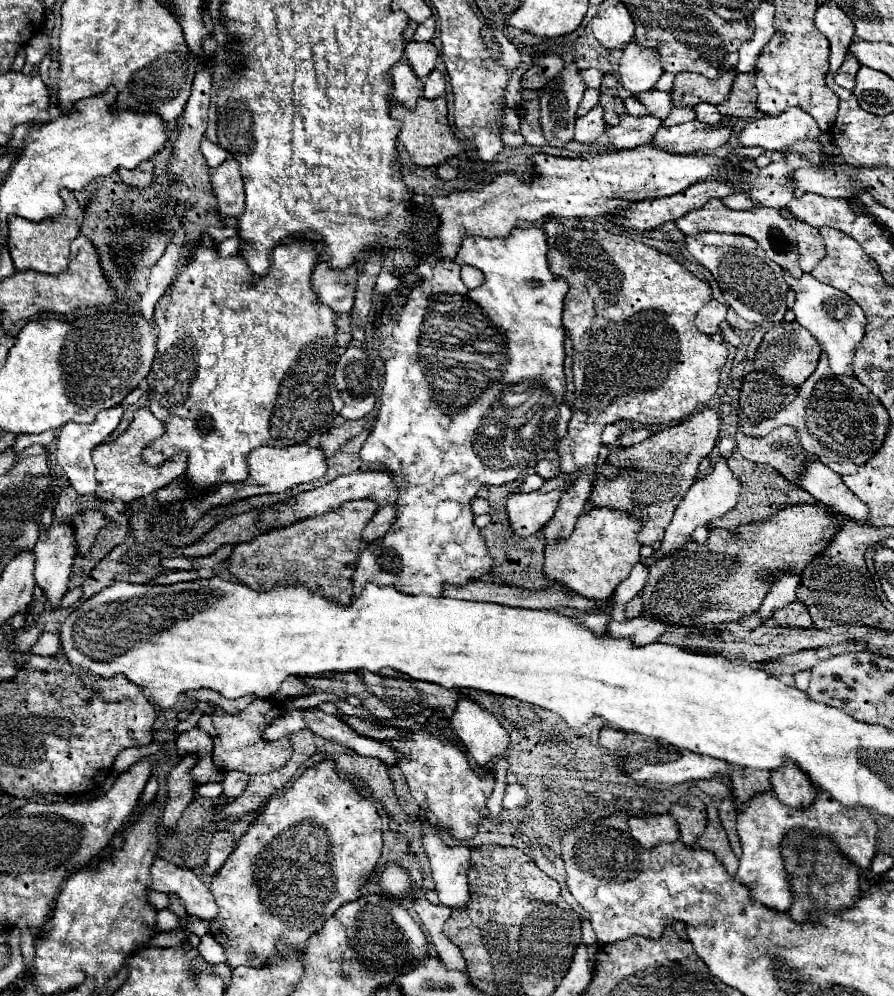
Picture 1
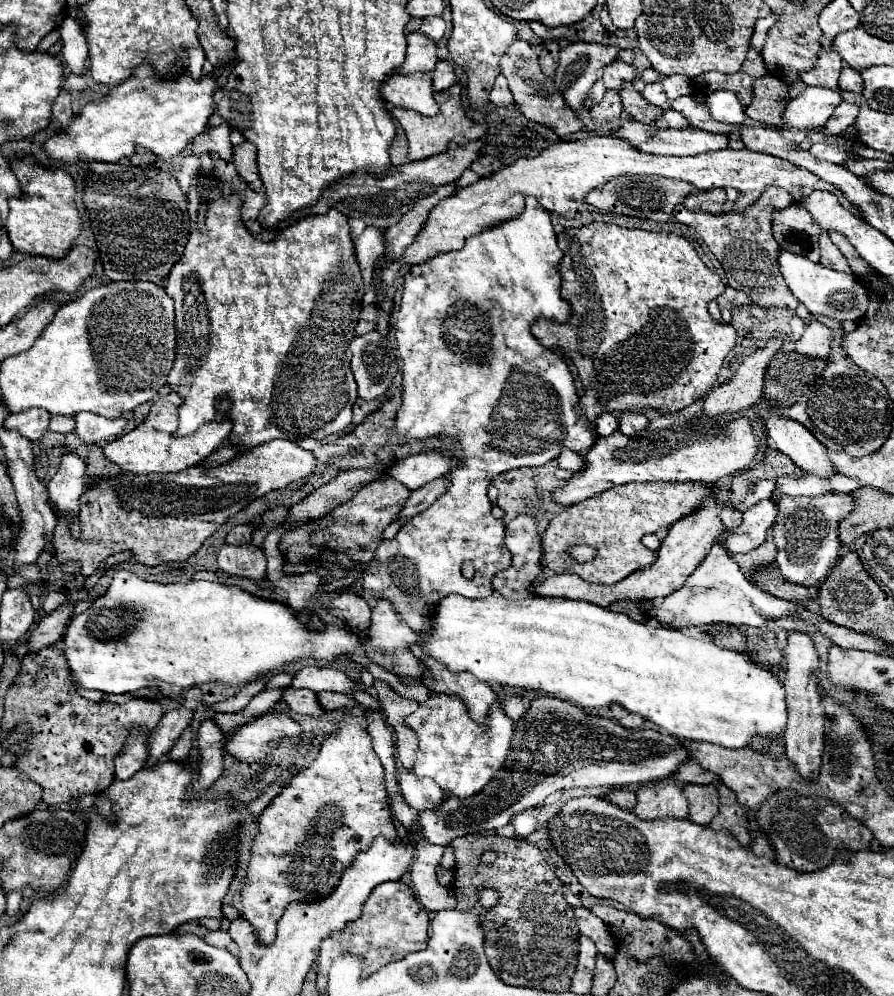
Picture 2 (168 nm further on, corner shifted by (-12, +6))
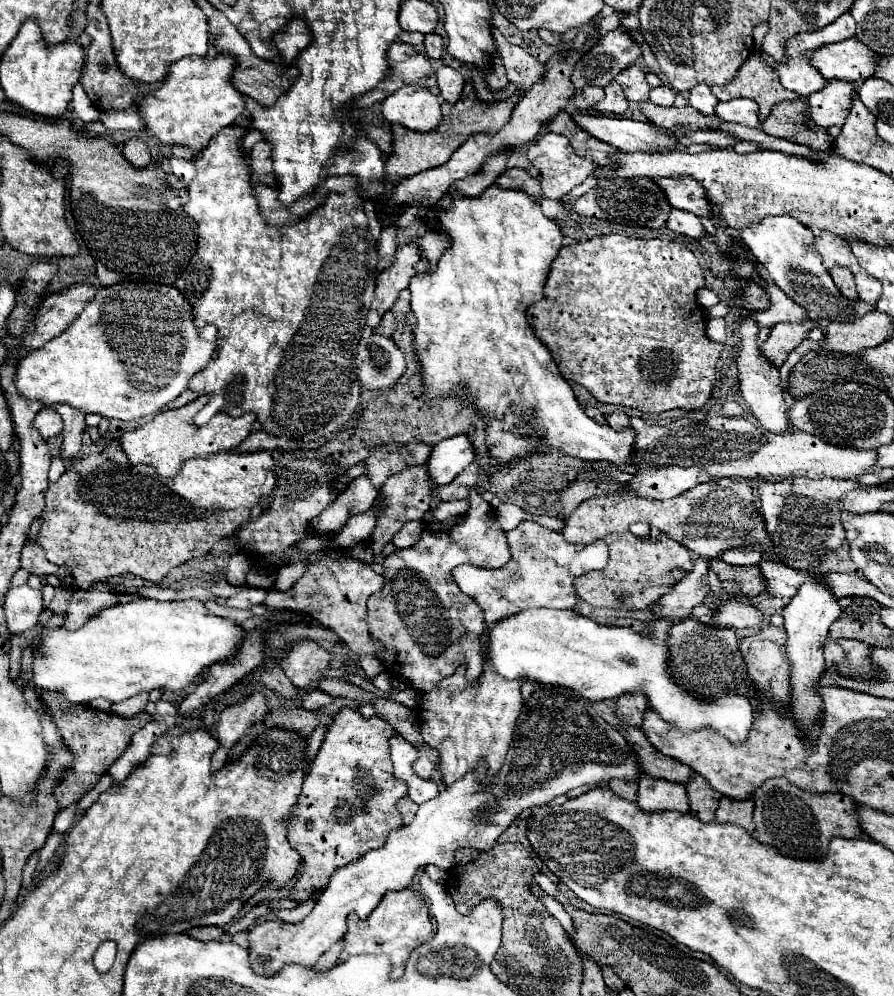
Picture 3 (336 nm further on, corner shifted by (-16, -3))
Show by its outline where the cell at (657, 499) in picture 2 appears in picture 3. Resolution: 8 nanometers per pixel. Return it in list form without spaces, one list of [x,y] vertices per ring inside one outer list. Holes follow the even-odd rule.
[[[726,477],[712,479],[710,483],[700,483],[694,489],[684,491],[682,495],[668,501],[638,497],[632,491],[590,497],[582,501],[566,519],[562,535],[570,543],[590,543],[598,537],[606,541],[610,555],[608,565],[600,571],[578,577],[574,581],[574,587],[578,597],[586,603],[608,609],[640,611],[654,605],[660,595],[666,595],[674,589],[676,579],[670,575],[672,569],[682,569],[688,573],[692,571],[690,551],[700,557],[716,559],[728,549],[754,549],[760,551],[762,557],[774,559],[772,541],[766,531],[766,521],[754,499],[754,489],[748,485],[748,481]],[[636,521],[644,521],[664,535],[660,535],[658,539],[636,537],[628,531],[630,523]]]

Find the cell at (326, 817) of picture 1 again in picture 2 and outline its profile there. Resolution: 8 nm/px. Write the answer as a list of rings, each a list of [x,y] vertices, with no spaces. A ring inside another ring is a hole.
[[[344,718],[338,734],[324,738],[316,760],[296,774],[258,818],[258,834],[252,844],[248,880],[240,892],[242,916],[252,924],[258,942],[268,946],[276,940],[276,922],[288,904],[316,902],[330,896],[338,886],[342,872],[360,852],[368,850],[372,840],[378,836],[396,842],[396,828],[390,818],[384,786],[384,768],[372,748],[370,734],[360,730],[354,718]]]

